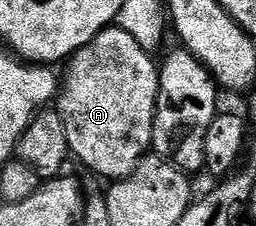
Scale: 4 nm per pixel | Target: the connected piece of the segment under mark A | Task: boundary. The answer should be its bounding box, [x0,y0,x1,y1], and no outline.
[55,27,159,182]

